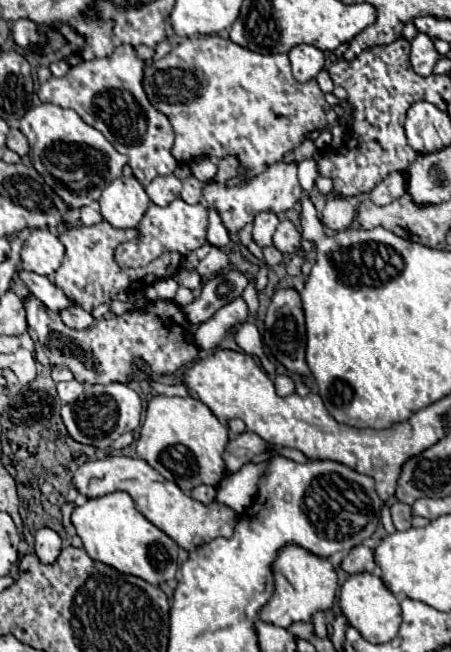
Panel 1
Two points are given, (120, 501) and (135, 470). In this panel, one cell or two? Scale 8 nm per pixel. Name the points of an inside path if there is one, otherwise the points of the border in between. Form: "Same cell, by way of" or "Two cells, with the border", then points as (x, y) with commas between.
Two cells, with the border (88, 498), (103, 497), (103, 495), (114, 493), (115, 491), (126, 491), (135, 502), (135, 507), (155, 527), (167, 533), (180, 548)

